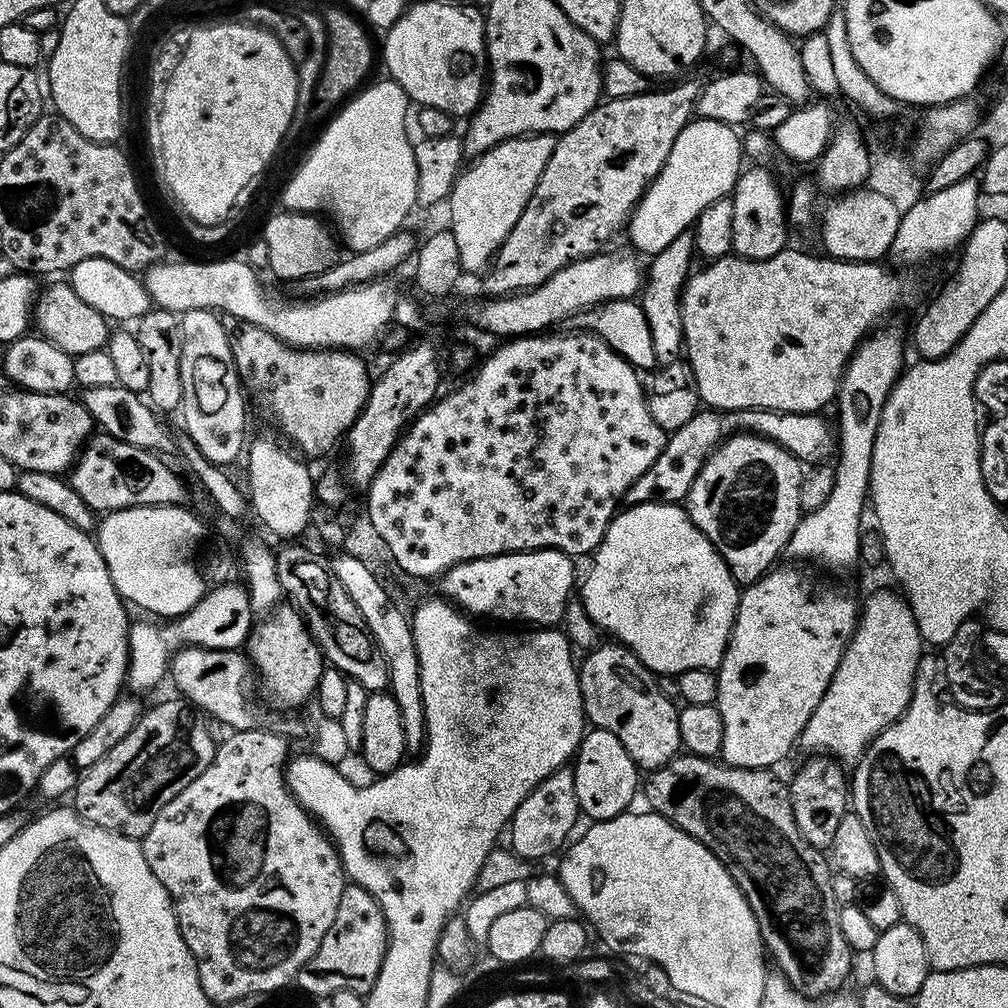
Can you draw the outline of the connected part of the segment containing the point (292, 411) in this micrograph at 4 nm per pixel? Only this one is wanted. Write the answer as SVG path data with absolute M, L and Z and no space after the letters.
M221 313L220 325L225 331L230 350L233 355L236 369L241 378L243 387L247 389L249 397L254 398L255 402L262 406L270 417L276 422L281 432L300 450L310 456L318 456L324 453L334 442L338 441L347 433L348 428L356 421L358 414L365 406L366 398L369 396L371 388L371 375L368 376L368 370L365 364L357 357L357 353L345 349L295 349L291 345L281 342L276 335L270 334L269 331L262 327L254 326L253 323L247 323L245 320L235 318L228 313Z

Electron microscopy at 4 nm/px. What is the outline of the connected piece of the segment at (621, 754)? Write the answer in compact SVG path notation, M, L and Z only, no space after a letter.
M589 727L585 731L580 740L580 747L576 750L571 770L574 774L578 806L585 817L589 816L589 821L609 820L621 816L633 807L632 799L635 798L636 792L638 796L641 773L630 754L626 754L626 746L622 746L622 742L618 742L618 738L610 734L610 730Z

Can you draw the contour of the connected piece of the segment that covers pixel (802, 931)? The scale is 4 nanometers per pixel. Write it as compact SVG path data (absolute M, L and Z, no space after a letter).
M677 754L666 766L655 769L651 773L652 776L643 785L642 792L648 795L647 807L651 811L657 812L658 815L666 817L672 825L680 828L686 834L690 834L702 846L706 846L716 857L722 862L722 866L734 878L736 885L742 890L742 894L746 898L746 902L750 906L750 910L754 914L754 918L760 927L760 937L764 939L764 947L767 955L776 959L779 975L785 976L790 982L792 988L804 993L809 998L820 998L825 994L835 993L844 984L844 979L852 972L852 959L854 953L852 947L846 942L846 938L842 938L842 926L838 926L838 918L840 917L840 908L834 898L834 890L832 889L832 873L829 861L826 859L825 853L819 848L810 846L810 842L806 842L806 838L802 838L802 834L798 830L798 826L794 822L794 810L792 809L792 794L787 783L784 784L775 776L775 771L767 768L735 768L723 762L717 762L712 758L702 756L693 756L691 754Z

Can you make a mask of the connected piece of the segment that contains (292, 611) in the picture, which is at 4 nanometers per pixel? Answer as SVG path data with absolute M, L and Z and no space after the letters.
M284 602L268 616L253 623L246 641L246 656L251 667L260 675L264 688L284 708L299 709L313 699L318 678L324 673L326 661L316 645L316 639L308 632L304 617L293 605Z

